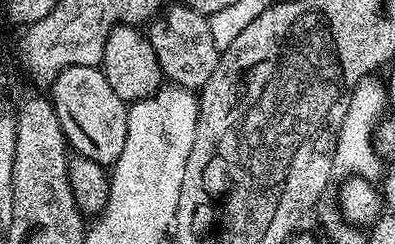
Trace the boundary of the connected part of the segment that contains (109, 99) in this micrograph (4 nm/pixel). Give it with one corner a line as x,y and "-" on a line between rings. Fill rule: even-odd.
71,66
63,70
51,85
51,99
65,140
76,155
111,166
123,154
129,104
111,90
111,82
107,82
100,67

